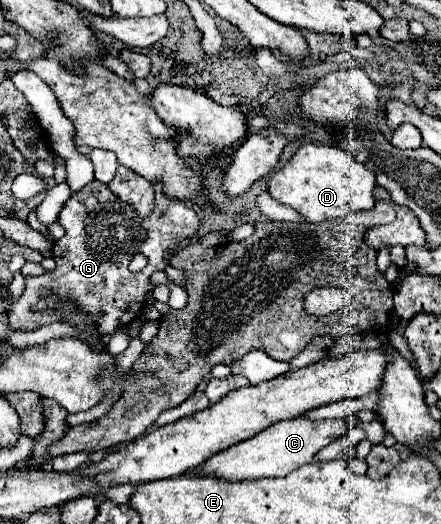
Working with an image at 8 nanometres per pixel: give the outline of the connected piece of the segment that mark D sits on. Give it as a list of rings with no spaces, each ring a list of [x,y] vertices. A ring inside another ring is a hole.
[[[321,144],[301,146],[281,170],[275,170],[269,176],[267,188],[277,202],[297,210],[301,218],[309,224],[345,218],[353,212],[371,210],[375,206],[373,172],[367,170],[361,162],[357,162],[349,152],[333,146]]]

